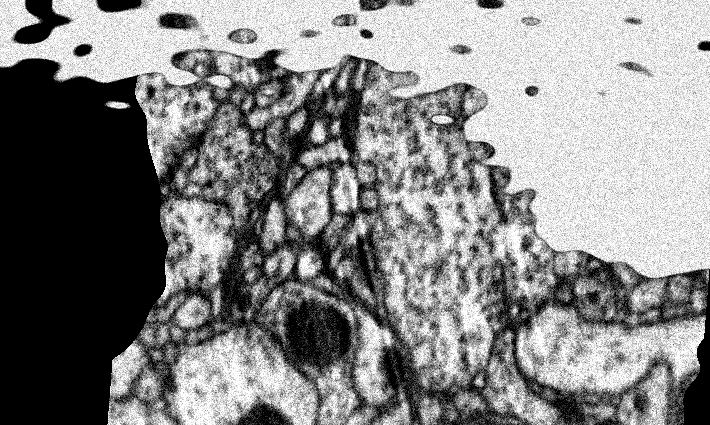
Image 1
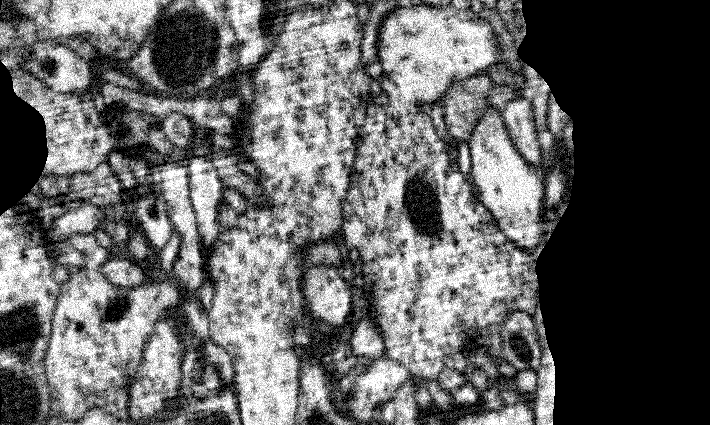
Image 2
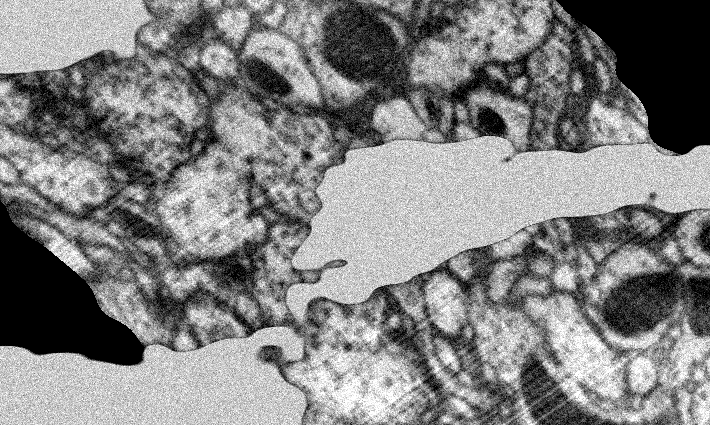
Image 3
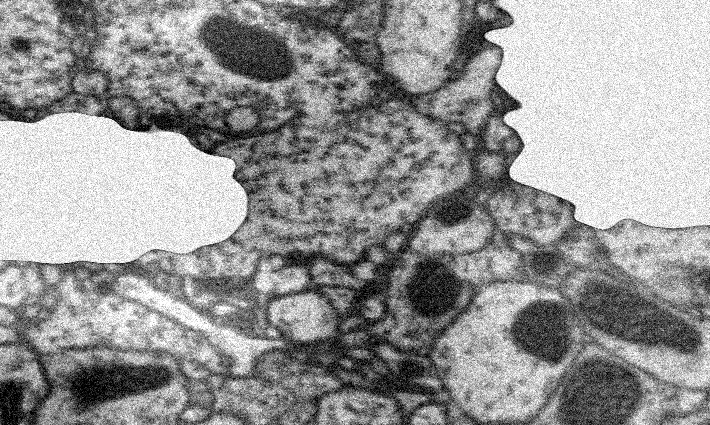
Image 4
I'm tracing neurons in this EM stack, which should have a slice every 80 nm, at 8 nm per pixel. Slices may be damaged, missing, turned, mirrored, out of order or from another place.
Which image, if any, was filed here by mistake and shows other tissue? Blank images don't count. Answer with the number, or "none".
none

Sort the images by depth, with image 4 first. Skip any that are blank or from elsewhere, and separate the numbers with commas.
4, 1, 2, 3

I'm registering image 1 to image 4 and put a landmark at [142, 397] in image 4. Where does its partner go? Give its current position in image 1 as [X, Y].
[246, 36]

